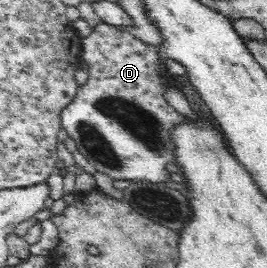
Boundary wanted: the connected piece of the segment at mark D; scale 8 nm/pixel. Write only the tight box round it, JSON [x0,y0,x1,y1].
[61,24,184,182]

